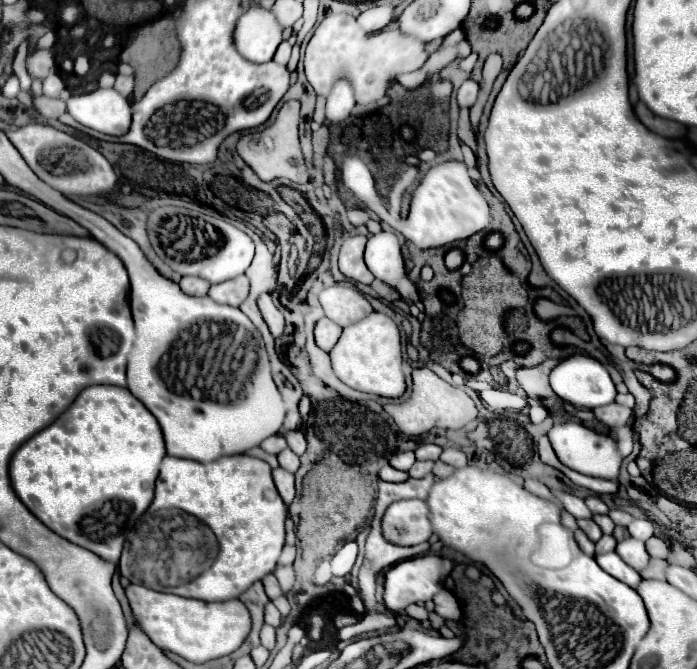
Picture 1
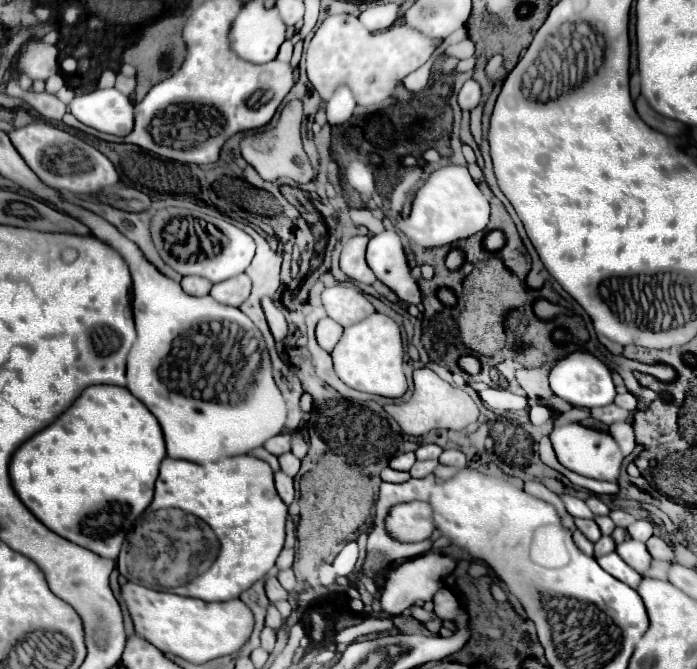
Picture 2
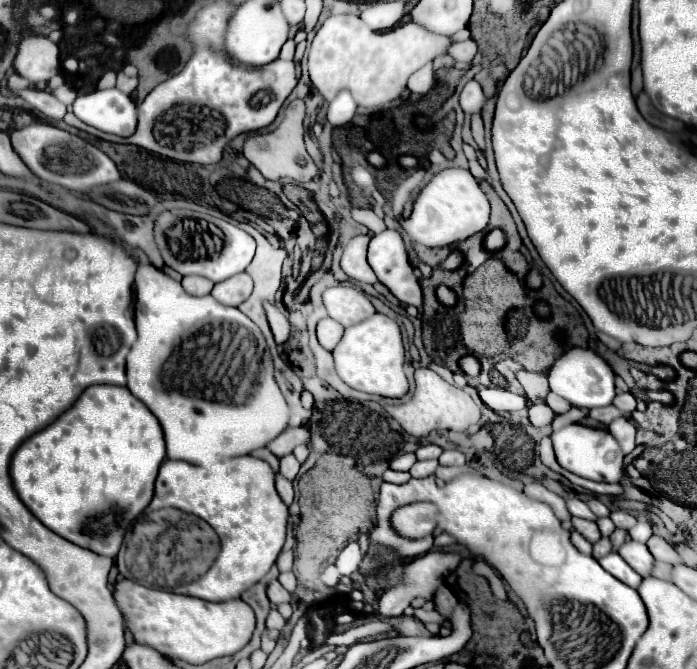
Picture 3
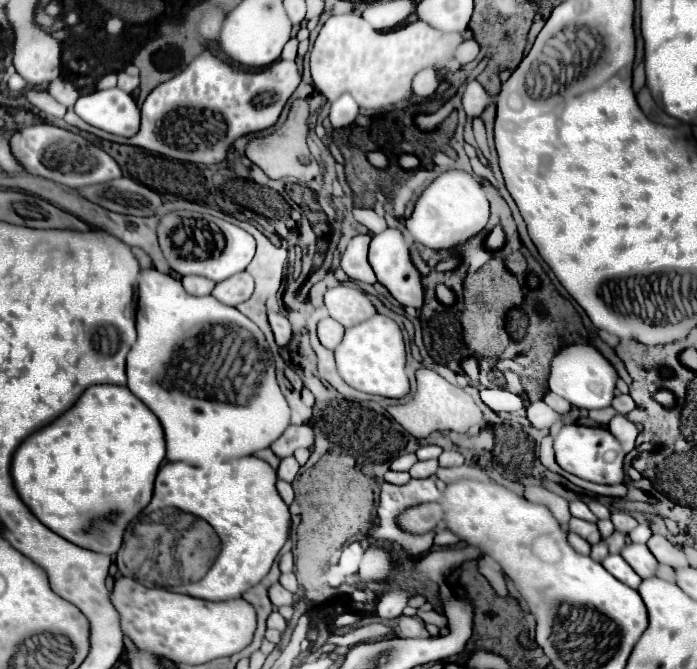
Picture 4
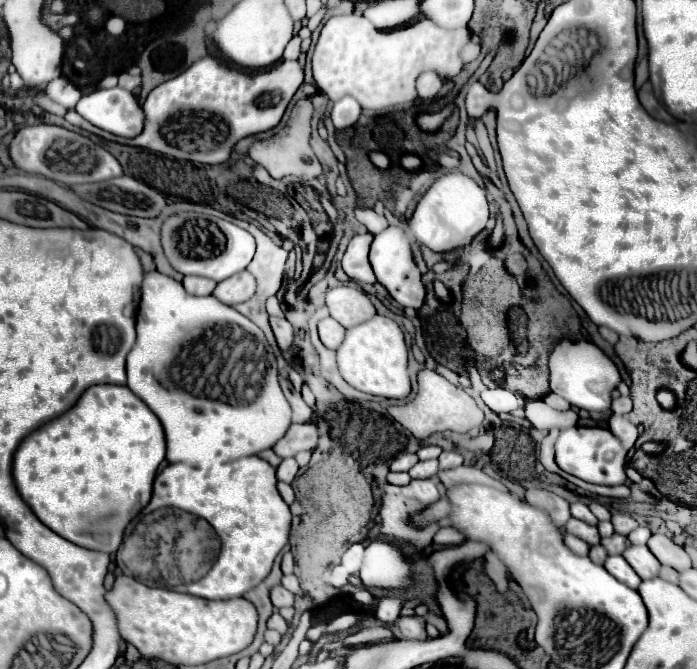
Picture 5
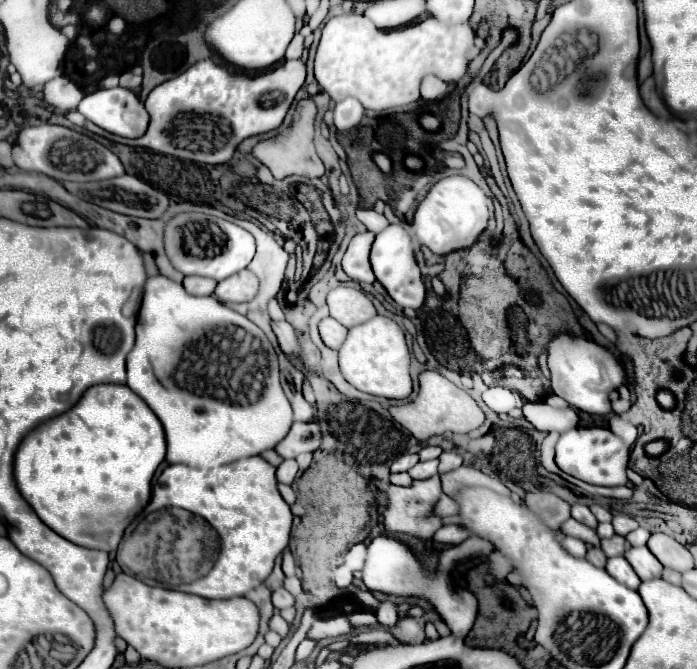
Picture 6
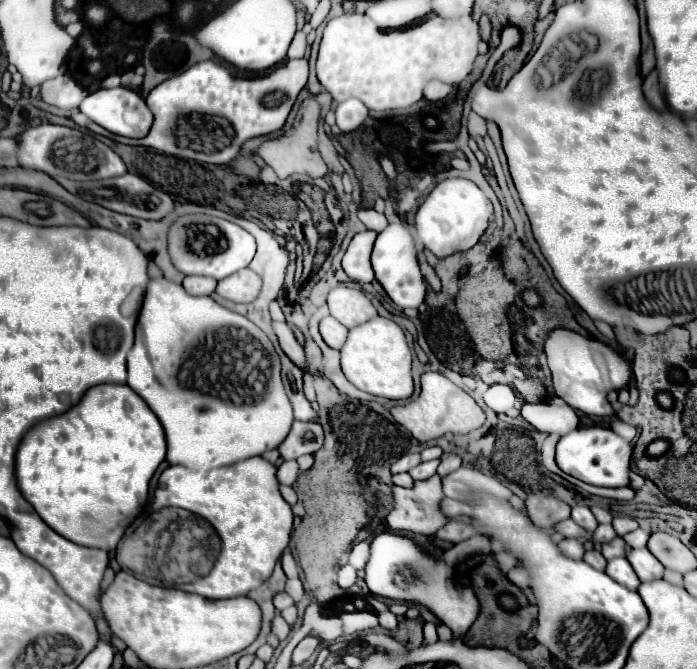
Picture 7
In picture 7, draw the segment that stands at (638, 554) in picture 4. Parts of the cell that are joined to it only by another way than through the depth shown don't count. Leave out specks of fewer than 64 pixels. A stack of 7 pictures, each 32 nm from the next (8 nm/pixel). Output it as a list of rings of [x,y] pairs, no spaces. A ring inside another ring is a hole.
[[[638,548],[638,550],[630,550],[628,552],[628,562],[632,564],[634,572],[638,574],[638,578],[642,582],[652,582],[662,578],[664,574],[664,566],[650,554],[648,548]]]

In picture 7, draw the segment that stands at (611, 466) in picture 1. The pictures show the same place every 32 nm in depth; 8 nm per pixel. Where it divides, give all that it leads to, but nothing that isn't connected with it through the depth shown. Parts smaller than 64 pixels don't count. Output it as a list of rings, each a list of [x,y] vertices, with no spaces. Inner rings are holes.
[[[602,426],[578,428],[558,440],[556,462],[562,472],[566,472],[582,482],[588,482],[592,486],[620,488],[620,486],[630,484],[632,448],[634,448],[632,442],[618,436],[612,428],[602,428]]]

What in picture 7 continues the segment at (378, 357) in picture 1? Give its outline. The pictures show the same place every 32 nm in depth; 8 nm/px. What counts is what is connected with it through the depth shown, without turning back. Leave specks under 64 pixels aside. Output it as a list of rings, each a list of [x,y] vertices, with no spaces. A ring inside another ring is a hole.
[[[376,316],[366,324],[352,328],[340,352],[342,352],[342,370],[356,388],[390,400],[406,400],[412,396],[414,392],[412,352],[408,348],[402,328],[396,322]]]

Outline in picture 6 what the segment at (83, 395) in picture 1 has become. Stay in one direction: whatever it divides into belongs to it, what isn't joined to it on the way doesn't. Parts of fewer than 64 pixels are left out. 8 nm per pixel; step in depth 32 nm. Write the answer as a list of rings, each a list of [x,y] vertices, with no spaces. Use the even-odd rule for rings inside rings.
[[[98,384],[84,392],[74,410],[38,424],[24,436],[16,452],[14,476],[24,500],[56,534],[78,546],[114,552],[128,526],[128,520],[148,504],[150,482],[164,456],[164,430],[148,404],[128,386]],[[72,412],[80,418],[80,422],[70,422]]]

